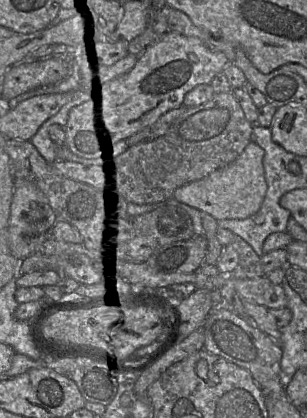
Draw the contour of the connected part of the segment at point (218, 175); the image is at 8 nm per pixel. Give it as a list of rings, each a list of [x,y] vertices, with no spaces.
[[[251,140],[234,161],[202,179],[178,187],[173,193],[173,198],[179,203],[210,214],[217,221],[247,218],[260,209],[266,194],[263,156],[264,150]]]

